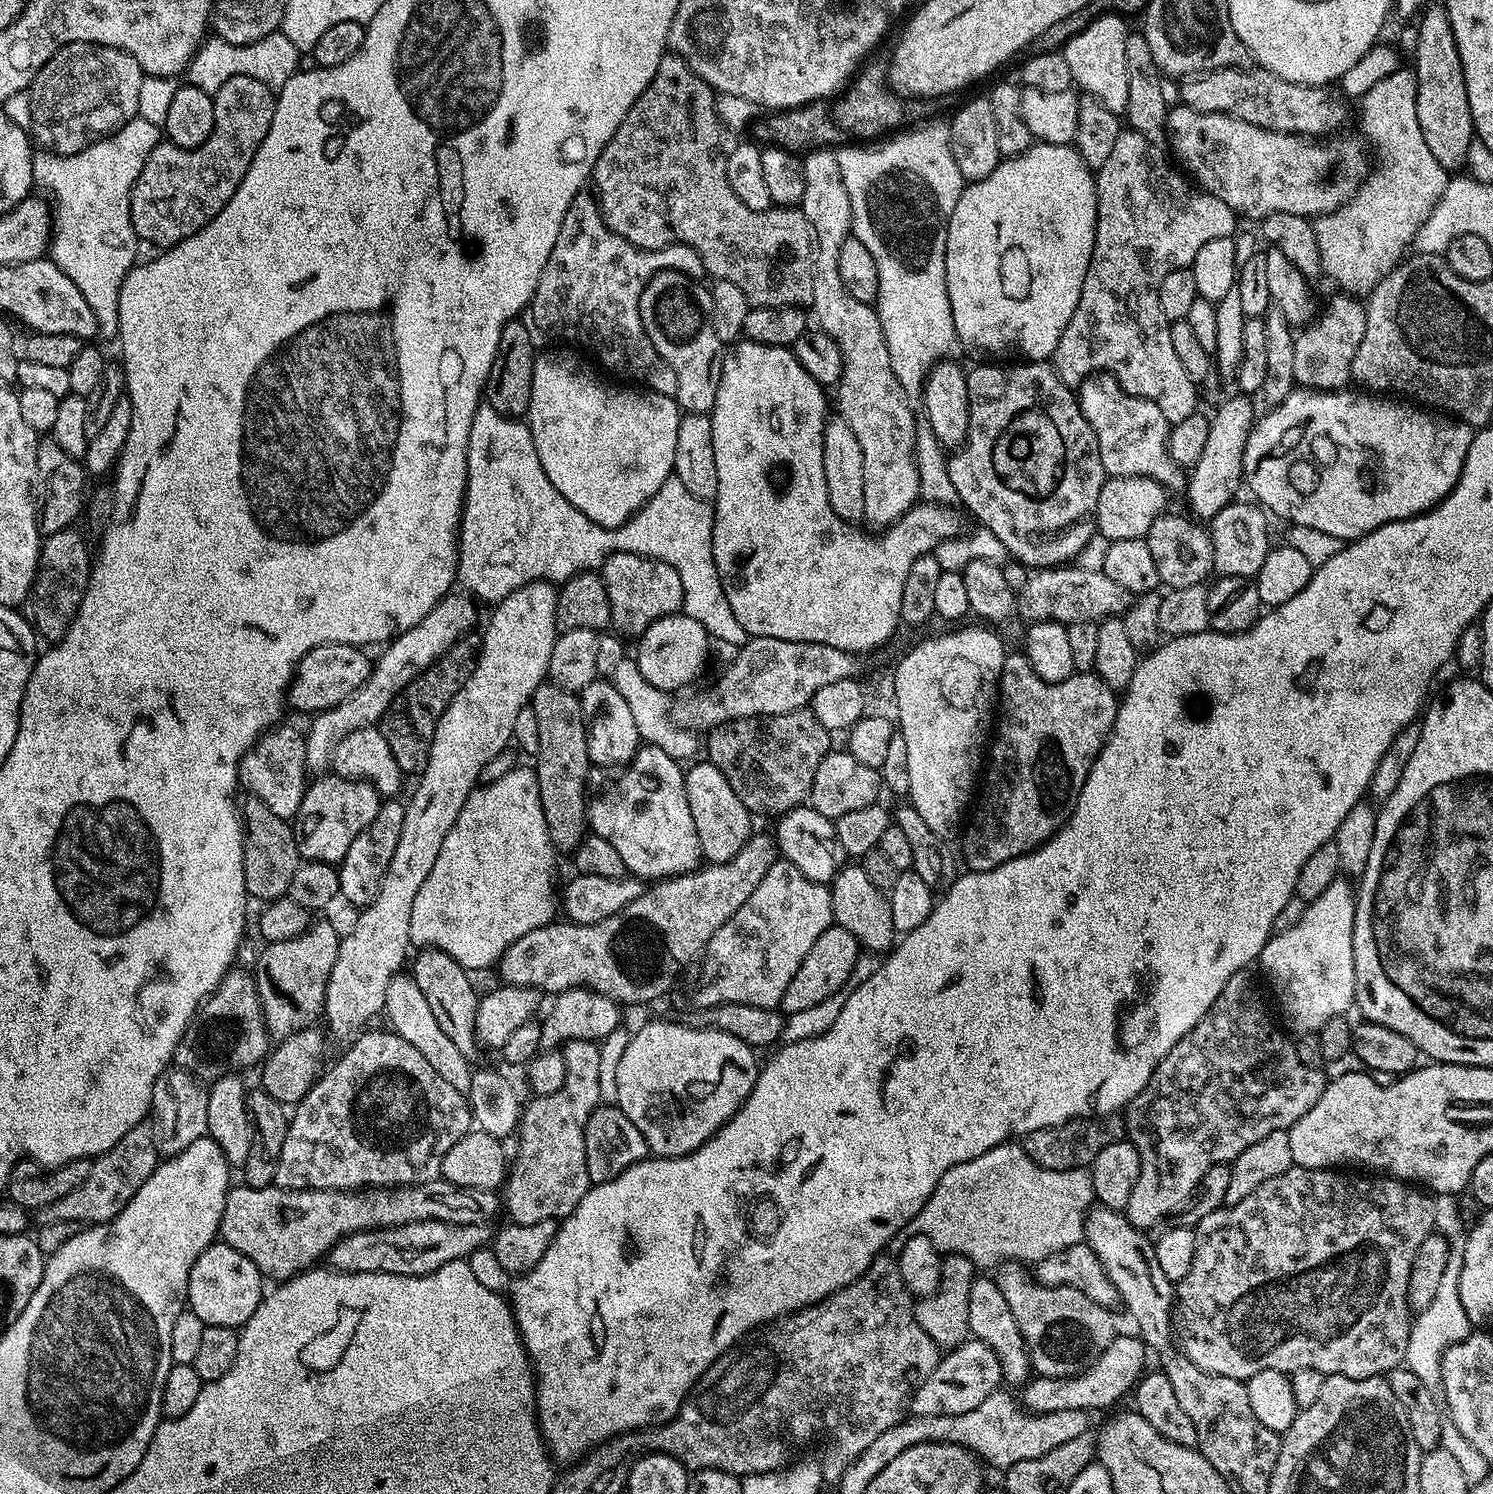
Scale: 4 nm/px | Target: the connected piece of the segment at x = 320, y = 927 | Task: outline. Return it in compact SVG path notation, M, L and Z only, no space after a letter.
M317 919L301 936L286 942L265 943L256 960L254 979L264 1011L264 1026L273 1041L285 1040L303 1028L313 1027L324 1015L326 986L342 939L328 920Z

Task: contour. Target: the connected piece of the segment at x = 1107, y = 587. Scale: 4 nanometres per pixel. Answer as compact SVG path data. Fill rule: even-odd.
M1057 566L1033 571L1026 586L1022 586L1017 595L1016 606L1018 616L1024 622L1057 620L1067 626L1079 620L1099 622L1106 616L1123 617L1133 599L1130 590L1118 586L1118 582L1110 582L1103 571L1086 570L1079 566Z

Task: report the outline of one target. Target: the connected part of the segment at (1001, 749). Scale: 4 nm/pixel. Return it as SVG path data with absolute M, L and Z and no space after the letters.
M1009 651L1005 655L998 685L1000 721L994 724L995 736L982 776L984 793L964 832L962 860L968 863L967 871L994 870L994 866L1002 866L1014 858L1025 856L1027 852L1033 852L1040 845L1048 843L1051 836L1067 824L1078 802L1078 794L1082 794L1082 786L1112 732L1117 707L1117 693L1106 686L1106 682L1102 682L1095 671L1075 671L1062 682L1046 682L1034 674L1023 651Z

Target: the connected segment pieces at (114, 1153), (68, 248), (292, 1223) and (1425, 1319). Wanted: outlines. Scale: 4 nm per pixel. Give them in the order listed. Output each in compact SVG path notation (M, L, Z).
M145 1122L134 1126L130 1134L122 1134L122 1138L110 1150L95 1157L90 1166L90 1175L78 1190L70 1190L66 1198L58 1198L50 1206L39 1209L34 1220L37 1225L50 1222L78 1222L82 1226L93 1224L109 1224L142 1190L142 1182L154 1174L156 1165L161 1163L160 1151L156 1149L156 1133L151 1123Z
M136 115L128 120L110 136L94 142L86 150L78 154L60 156L56 152L37 151L32 158L32 182L37 189L45 188L52 192L54 203L52 209L52 238L50 241L50 259L56 263L82 290L82 298L90 302L90 310L94 310L94 318L100 327L99 335L115 341L120 335L118 322L118 298L122 290L122 282L128 277L137 263L136 244L138 237L132 225L130 214L130 198L132 187L142 170L146 166L146 158L150 158L150 150L162 143L161 125L146 122L146 118Z
M439 1179L421 1184L406 1184L391 1188L366 1188L363 1190L341 1190L339 1188L250 1188L247 1186L229 1187L226 1206L222 1210L219 1239L228 1244L238 1254L246 1254L254 1266L258 1266L261 1276L272 1282L283 1282L299 1276L313 1267L319 1258L327 1257L333 1246L343 1236L355 1232L365 1232L371 1228L393 1228L419 1220L441 1220L447 1224L488 1224L502 1208L502 1200L493 1190L474 1190L454 1186L449 1180Z
M1439 1195L1435 1199L1435 1231L1446 1238L1450 1258L1446 1258L1446 1271L1430 1306L1426 1306L1426 1310L1422 1310L1413 1319L1410 1342L1406 1346L1404 1355L1408 1369L1418 1374L1418 1378L1422 1378L1422 1382L1426 1382L1426 1386L1433 1390L1440 1388L1440 1363L1444 1357L1444 1351L1451 1344L1465 1340L1474 1328L1466 1318L1466 1310L1462 1310L1462 1294L1458 1294L1464 1251L1468 1241L1468 1228L1460 1218L1458 1201L1455 1197Z

